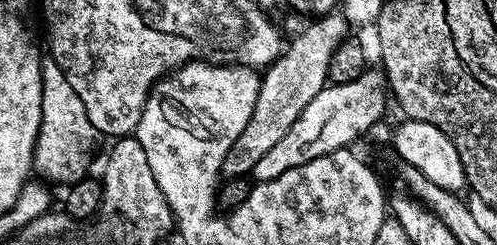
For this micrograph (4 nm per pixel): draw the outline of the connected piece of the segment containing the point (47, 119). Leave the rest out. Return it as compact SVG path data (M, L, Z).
M42 56L41 78L43 79L43 119L33 152L33 173L41 176L45 181L50 181L53 185L68 187L83 180L90 172L89 164L93 161L93 148L96 147L97 141L99 142L99 134L95 131L95 127L91 127L91 119L87 119L83 99L79 99L71 83L67 83L67 75L63 75L59 63L55 63L53 57Z

